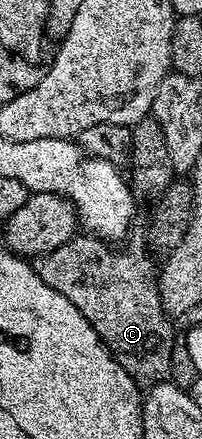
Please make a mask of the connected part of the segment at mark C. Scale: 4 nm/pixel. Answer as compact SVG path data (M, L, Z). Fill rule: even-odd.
M88 233L74 234L59 249L55 249L40 256L36 264L39 277L55 293L63 293L83 317L95 329L101 343L113 354L113 360L142 388L148 389L154 383L163 383L169 379L171 369L171 349L175 342L170 316L165 314L161 304L161 294L157 288L158 272L155 270L154 260L147 254L146 248L129 247L126 251L116 251L116 246L110 245L106 240L98 239L96 235Z

